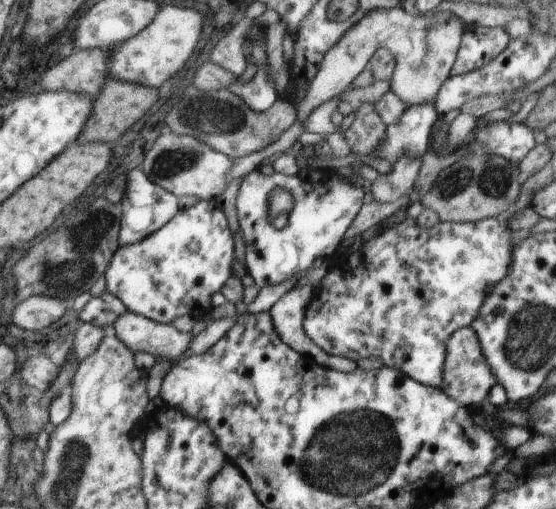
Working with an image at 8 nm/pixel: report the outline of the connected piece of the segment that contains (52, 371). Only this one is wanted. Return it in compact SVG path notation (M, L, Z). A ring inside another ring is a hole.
M38 354L28 359L21 370L21 377L25 383L35 388L41 394L50 390L51 384L57 379L60 367L45 354Z

